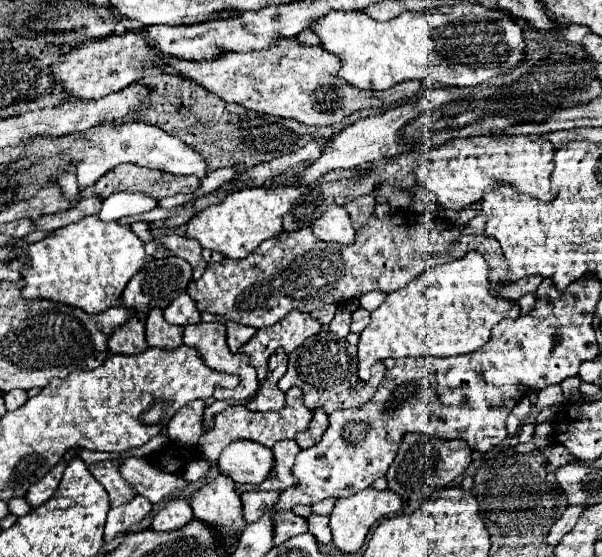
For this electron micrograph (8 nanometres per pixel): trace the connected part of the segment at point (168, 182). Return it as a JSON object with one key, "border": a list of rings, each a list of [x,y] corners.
{"border":[[[120,164],[94,184],[94,192],[102,198],[108,198],[114,192],[138,192],[160,200],[180,192],[194,192],[198,186],[198,176],[176,176],[160,170],[140,168],[136,164]]]}

